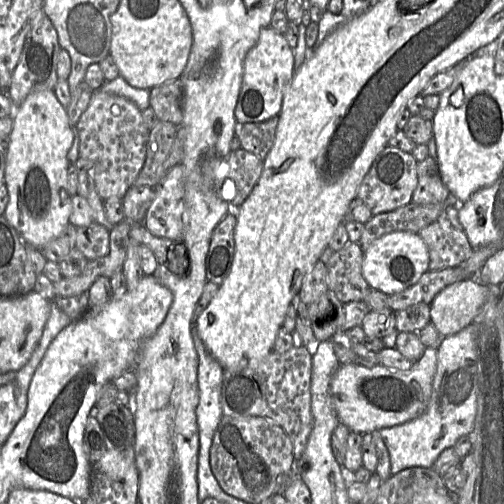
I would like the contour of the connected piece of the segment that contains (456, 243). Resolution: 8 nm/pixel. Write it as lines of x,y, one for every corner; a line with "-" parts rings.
447,204
439,217
418,234
429,250
429,270
457,267
467,260
473,248
458,219
458,205

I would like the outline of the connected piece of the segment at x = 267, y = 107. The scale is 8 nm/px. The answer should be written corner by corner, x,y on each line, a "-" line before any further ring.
264,27
244,59
242,84
235,107
237,122
263,122
278,116
285,91
295,73
294,49
282,33
272,27

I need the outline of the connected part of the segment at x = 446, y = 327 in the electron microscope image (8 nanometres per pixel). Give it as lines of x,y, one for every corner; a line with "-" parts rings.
464,279
442,289
430,304
430,323
440,336
451,336
470,325
490,296
490,286

